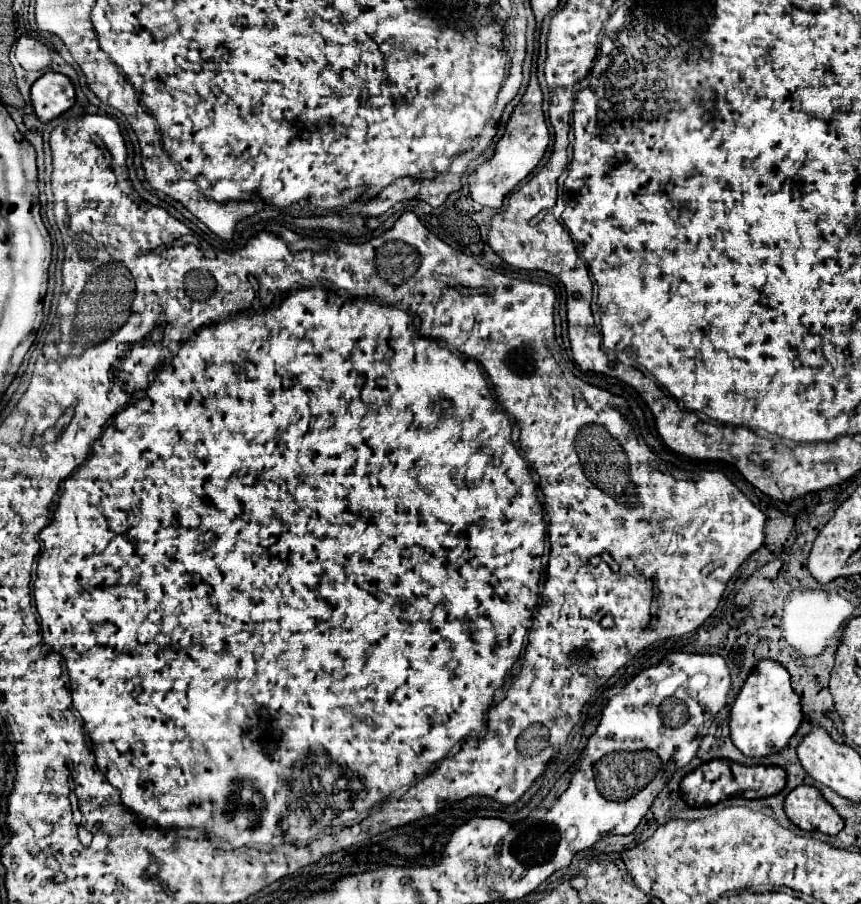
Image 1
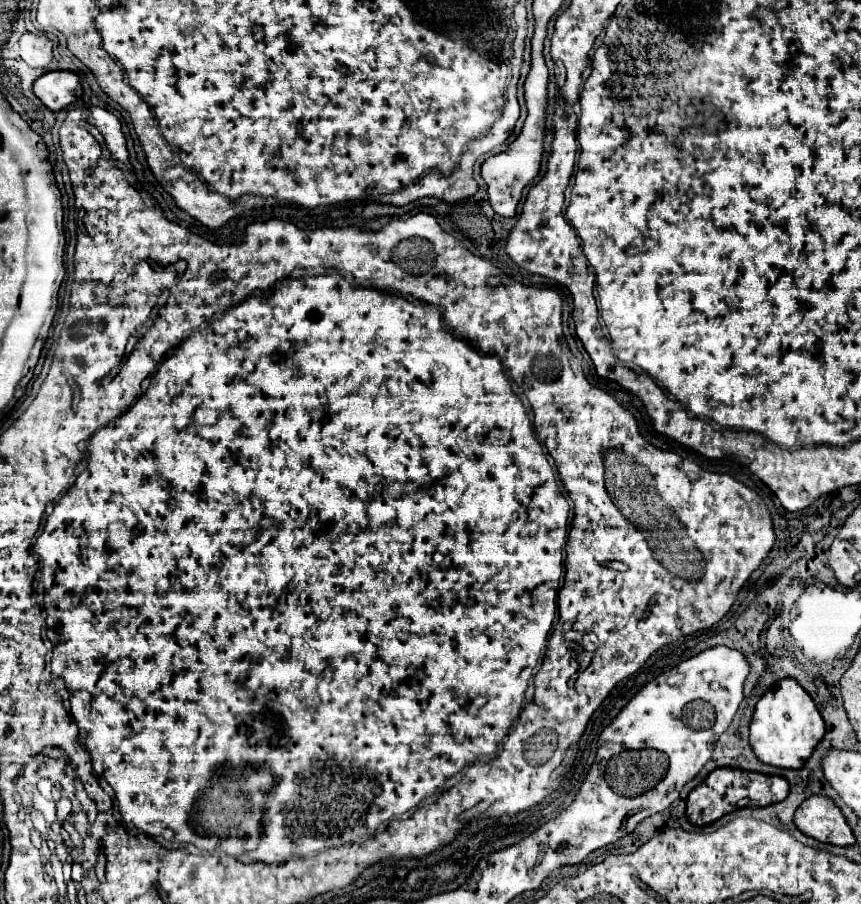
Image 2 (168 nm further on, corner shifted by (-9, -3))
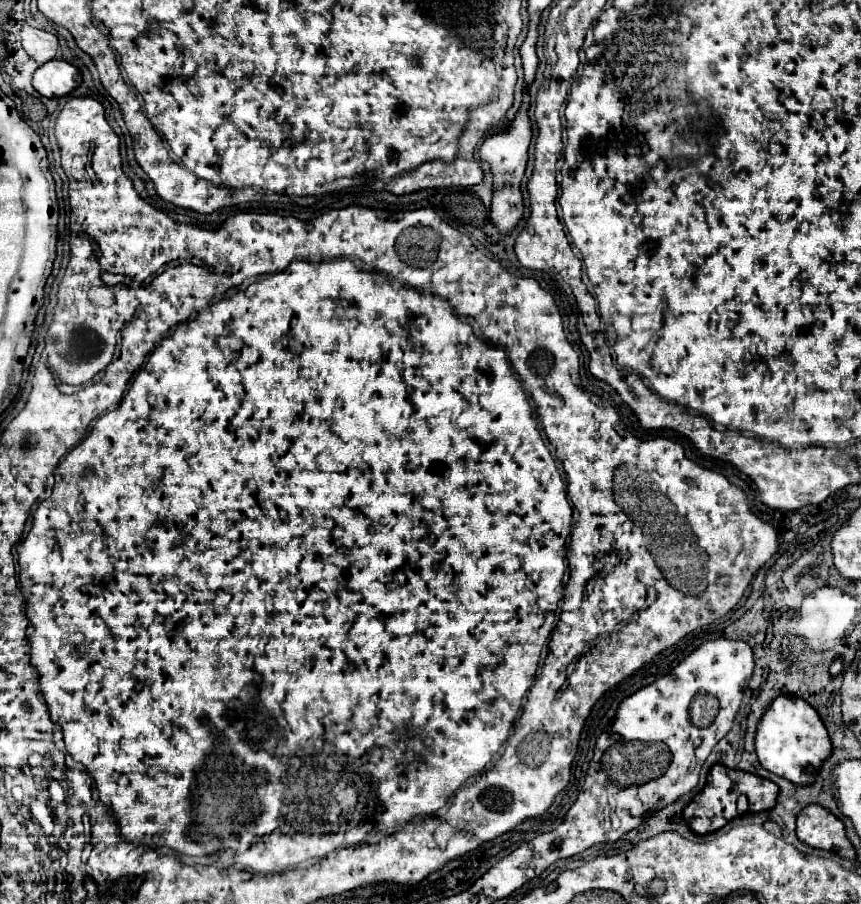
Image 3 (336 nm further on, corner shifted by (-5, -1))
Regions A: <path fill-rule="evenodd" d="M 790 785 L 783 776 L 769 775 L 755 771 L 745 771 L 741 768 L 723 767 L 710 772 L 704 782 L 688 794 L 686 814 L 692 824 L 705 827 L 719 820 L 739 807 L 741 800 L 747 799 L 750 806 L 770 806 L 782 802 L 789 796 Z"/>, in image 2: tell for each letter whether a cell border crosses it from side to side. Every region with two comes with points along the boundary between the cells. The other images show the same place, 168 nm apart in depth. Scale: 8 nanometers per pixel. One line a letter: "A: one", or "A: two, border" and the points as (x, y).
A: one

